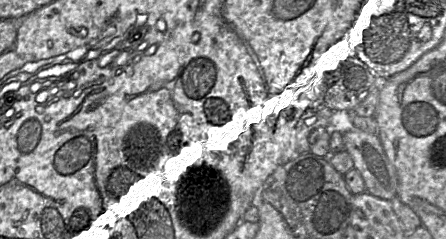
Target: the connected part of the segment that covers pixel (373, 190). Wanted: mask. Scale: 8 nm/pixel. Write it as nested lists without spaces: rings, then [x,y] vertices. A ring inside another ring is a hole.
[[[353,127],[344,133],[344,146],[363,177],[366,192],[386,200],[398,196],[398,177],[378,135]]]

